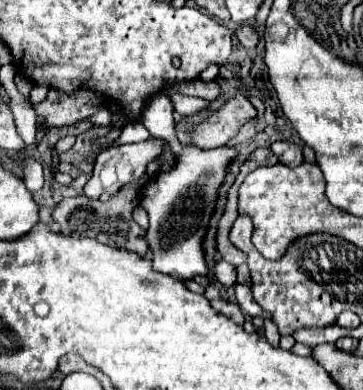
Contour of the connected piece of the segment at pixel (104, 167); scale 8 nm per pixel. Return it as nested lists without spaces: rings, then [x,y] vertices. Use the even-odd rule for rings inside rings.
[[[149,138],[149,140],[145,140],[145,142],[137,142],[137,144],[111,146],[111,148],[103,150],[103,152],[97,156],[93,176],[91,176],[91,180],[85,184],[83,194],[85,194],[87,198],[91,198],[91,200],[97,200],[101,194],[115,196],[123,186],[139,182],[139,180],[143,178],[143,174],[145,174],[147,162],[155,160],[159,154],[161,154],[161,140],[155,140],[155,138]]]

